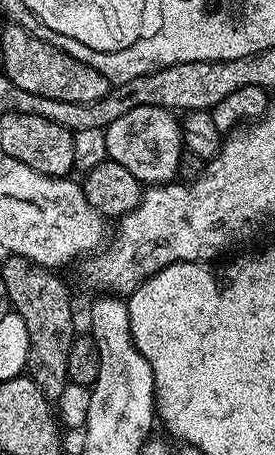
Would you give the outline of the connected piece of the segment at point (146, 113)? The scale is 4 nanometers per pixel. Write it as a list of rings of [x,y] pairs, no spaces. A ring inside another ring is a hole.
[[[134,107],[134,111],[126,111],[126,115],[114,119],[104,134],[109,158],[122,163],[122,167],[126,167],[126,171],[130,171],[130,175],[145,186],[177,180],[179,159],[185,153],[186,146],[182,125],[175,112],[158,107]]]

